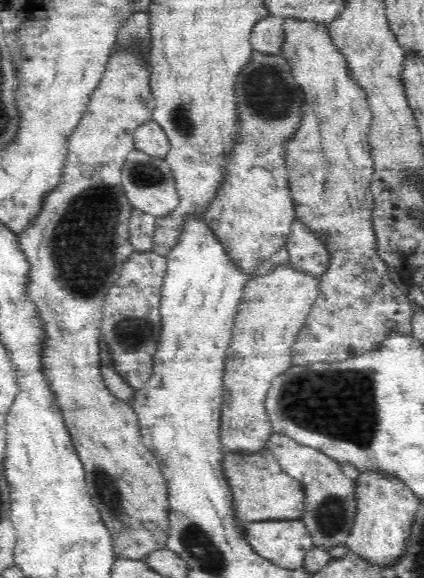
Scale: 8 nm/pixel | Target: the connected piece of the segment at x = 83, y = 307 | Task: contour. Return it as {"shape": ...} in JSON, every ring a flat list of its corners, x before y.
{"shape":[[125,52,123,56,117,56,117,58,109,58,109,66,107,66,107,72,105,76,101,78,101,84,99,88,93,92,91,96,91,104,89,104,89,112,85,112,85,118,77,124,77,130,75,134,69,136,69,158,66,159,65,168,63,170,63,180,61,184,55,188,52,192,48,193,47,200,41,208,41,214,39,218,31,224,31,228,27,232,21,232,19,234,19,244,21,249,25,251,29,263,31,263,31,284,29,284,29,299,33,299,33,303,37,305,37,309,40,310,42,320,44,320,46,332,48,332,48,342,46,343,46,358,45,371,48,374,48,378,52,380,53,389,57,399,59,399,59,407,61,407,61,413,65,417,65,423,69,427,74,445,80,460,83,461,85,467,85,478,87,481,88,491,92,496,95,506,98,508,102,521,105,523,109,534,113,541,114,554,117,557,125,557,126,559,139,560,141,562,147,560,153,552,157,550,168,550,169,536,171,536,171,521,169,521,169,497,168,497,168,486,162,477,162,472,158,466,158,461,155,456,145,447,142,441,142,434,140,433,140,424,138,423,138,414,130,403,123,403,118,398,115,398,111,392,107,389,104,384,101,371,100,371,100,352,99,352,99,336,101,336,102,328,102,306,105,302,107,291,115,281,121,276,121,269,127,258,133,254,136,250,130,243,130,228,129,221,132,213,132,206,126,197,124,188,122,187,122,166,125,162,126,156,134,148,134,132,138,126,145,124,149,119,152,118,154,110,154,98,150,91,150,71,149,67,143,66,143,62,140,62,140,58,135,58,133,54]]}

